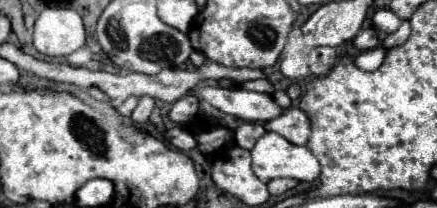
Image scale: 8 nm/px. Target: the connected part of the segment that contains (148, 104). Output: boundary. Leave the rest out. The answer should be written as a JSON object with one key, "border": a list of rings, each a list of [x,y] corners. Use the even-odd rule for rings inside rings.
{"border":[[[141,96],[139,98],[139,104],[133,110],[133,116],[131,118],[135,122],[147,122],[149,116],[151,116],[151,112],[153,112],[153,108],[155,108],[155,100],[151,96]]]}

